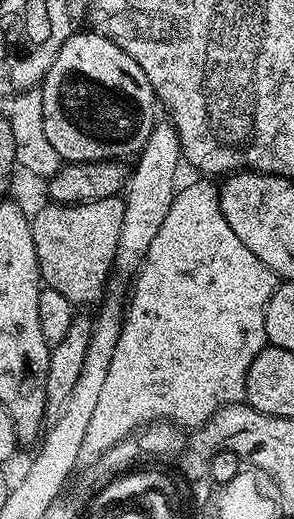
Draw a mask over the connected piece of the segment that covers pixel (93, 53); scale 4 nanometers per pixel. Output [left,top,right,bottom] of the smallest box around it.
[39,32,155,164]

